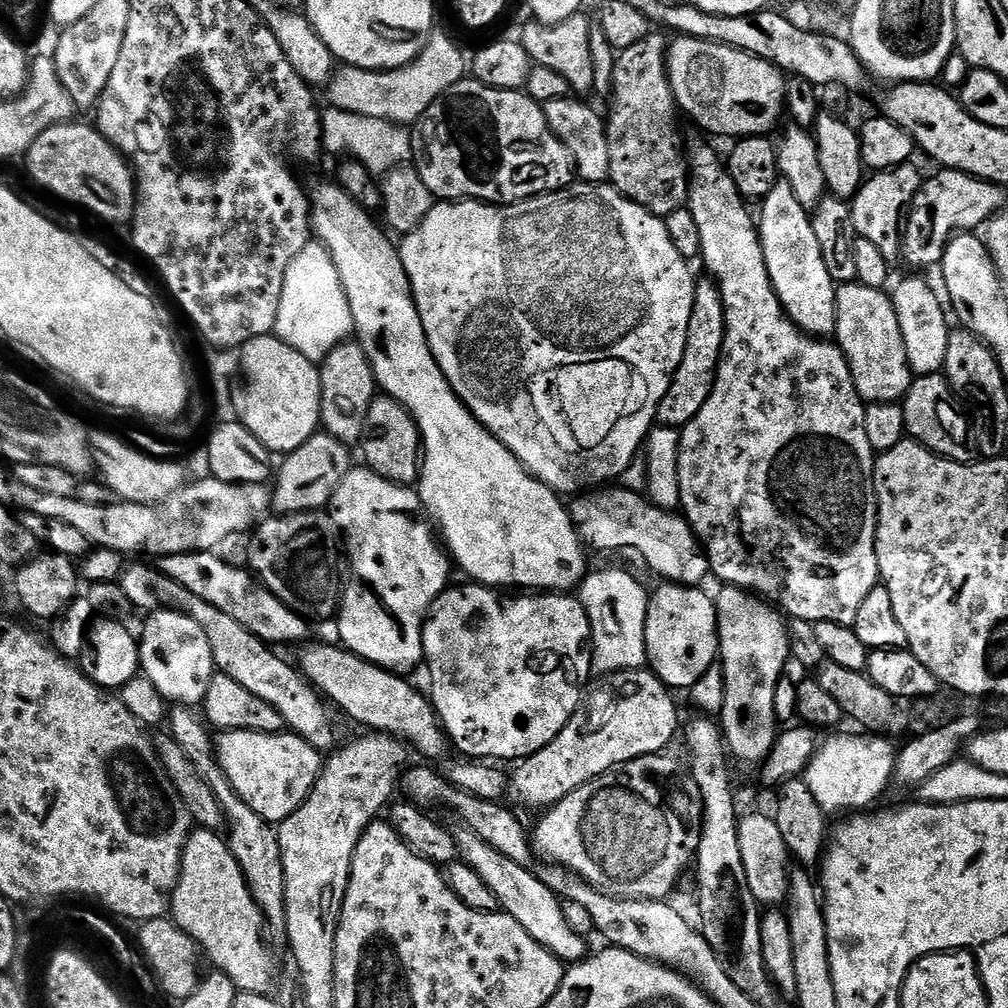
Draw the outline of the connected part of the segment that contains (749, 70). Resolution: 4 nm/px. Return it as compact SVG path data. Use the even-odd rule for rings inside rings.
M677 35L668 46L668 77L672 83L672 93L676 98L679 111L689 116L700 128L713 132L716 136L762 136L771 133L771 128L786 112L784 89L785 73L770 62L749 52L731 48L718 42L706 42L693 36Z

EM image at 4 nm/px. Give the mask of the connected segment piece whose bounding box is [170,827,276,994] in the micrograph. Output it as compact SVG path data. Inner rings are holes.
M197 827L188 835L180 863L180 877L170 897L175 927L195 940L212 959L211 967L224 972L237 990L271 993L276 980L276 960L264 945L266 921L254 902L246 878L220 832Z

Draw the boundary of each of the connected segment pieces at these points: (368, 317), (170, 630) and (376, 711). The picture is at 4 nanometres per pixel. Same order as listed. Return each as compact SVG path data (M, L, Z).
M335 182L320 184L316 189L311 189L310 203L312 205L312 230L315 239L324 245L324 249L328 251L330 258L334 262L334 266L338 270L340 281L344 287L344 293L350 302L354 336L364 348L364 353L370 362L372 373L376 379L376 387L383 395L394 397L411 414L420 431L420 443L422 445L422 459L420 461L420 475L418 477L420 502L424 506L425 513L430 517L431 523L438 529L439 535L442 537L443 547L446 549L447 555L454 561L455 567L457 564L468 575L467 579L469 581L481 586L487 586L493 590L520 588L516 590L535 590L540 594L568 594L573 590L579 589L580 581L586 575L586 567L584 568L584 551L586 551L586 548L579 534L576 533L575 526L572 524L571 511L566 507L566 504L560 501L563 499L561 499L553 488L546 486L541 480L531 476L522 466L522 462L518 462L518 458L514 458L514 454L509 448L502 442L498 442L498 438L494 438L494 434L490 434L490 430L486 430L486 426L482 426L482 422L478 422L478 418L474 418L472 411L460 401L458 394L442 374L442 370L438 366L438 362L428 345L426 330L422 330L422 318L418 314L416 303L412 297L410 278L402 266L399 247L395 243L392 245L391 238L393 239L393 237L383 227L380 229L372 221L374 219L373 213L367 212L361 204L354 202L354 198L350 198L350 194L346 194L346 190L342 190L339 184Z
M157 610L147 617L144 633L139 633L140 667L142 674L158 686L165 700L173 705L203 705L206 690L214 675L210 642L202 634L202 626L184 612Z
M335 643L311 644L304 646L309 648L301 650L298 661L304 679L337 709L340 707L354 723L361 724L364 730L399 736L415 751L417 748L428 762L436 762L432 760L440 760L450 752L448 733L440 723L440 717L432 707L431 699L425 693L423 696L408 681L411 679L395 672L388 672L385 668L380 668L361 656L355 656L347 648Z

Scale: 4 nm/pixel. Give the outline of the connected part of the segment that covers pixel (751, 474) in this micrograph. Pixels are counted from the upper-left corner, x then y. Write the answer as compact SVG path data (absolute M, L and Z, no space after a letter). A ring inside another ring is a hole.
M696 144L687 149L686 159L691 165L690 168L690 183L688 185L688 202L687 210L690 214L694 214L694 223L698 226L698 234L702 234L702 250L700 256L704 264L708 267L707 275L715 280L717 288L720 290L722 298L722 306L724 307L724 317L726 318L726 330L724 331L724 349L720 355L720 365L716 371L716 381L710 390L710 398L706 398L706 406L702 406L702 410L698 410L698 414L694 414L694 418L680 432L680 453L678 454L678 486L680 487L680 507L688 525L692 528L692 533L696 535L696 539L700 541L701 548L704 549L704 554L708 558L708 566L713 577L717 576L724 586L733 588L743 588L746 592L751 592L769 602L771 602L781 613L787 614L792 620L808 620L812 625L817 625L820 622L834 622L835 624L846 624L849 626L855 625L858 618L858 606L862 606L866 594L870 594L870 590L874 590L881 583L880 571L878 570L878 554L876 553L876 491L874 490L874 470L876 469L877 453L873 452L870 446L870 438L866 438L866 418L864 417L865 401L860 399L858 390L854 386L854 378L850 374L850 366L848 360L844 357L844 351L840 345L828 338L817 338L801 332L800 327L784 313L782 302L778 298L778 294L774 290L774 286L770 282L770 274L766 270L766 262L764 261L764 251L760 245L760 234L758 231L757 221L748 213L749 205L746 203L743 196L734 186L734 182L730 178L725 161L722 156L719 156L714 149L708 144Z

